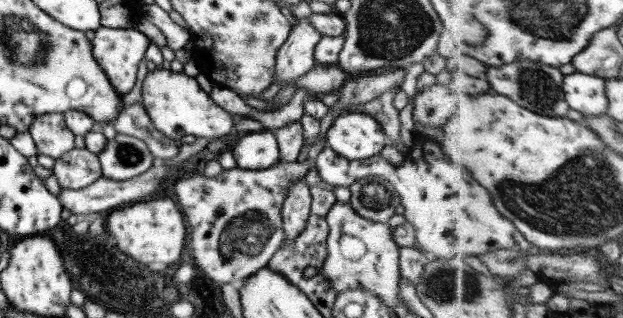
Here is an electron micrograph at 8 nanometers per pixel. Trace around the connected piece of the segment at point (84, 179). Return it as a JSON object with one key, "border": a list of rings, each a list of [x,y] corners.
{"border":[[[73,148],[70,152],[63,154],[59,159],[54,159],[51,174],[57,179],[60,188],[69,190],[80,190],[101,177],[100,165],[95,154],[88,152],[85,148]]]}

